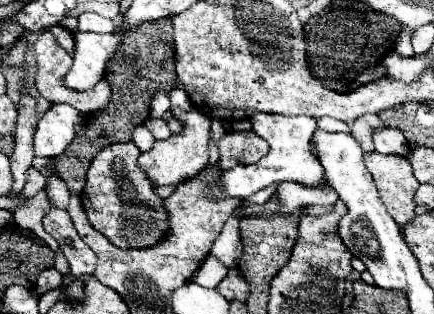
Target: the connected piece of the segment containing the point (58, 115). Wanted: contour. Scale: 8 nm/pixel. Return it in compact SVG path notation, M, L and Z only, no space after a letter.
M54 104L44 118L38 122L38 132L34 136L34 154L52 158L62 154L74 138L74 122L78 110L66 104Z

